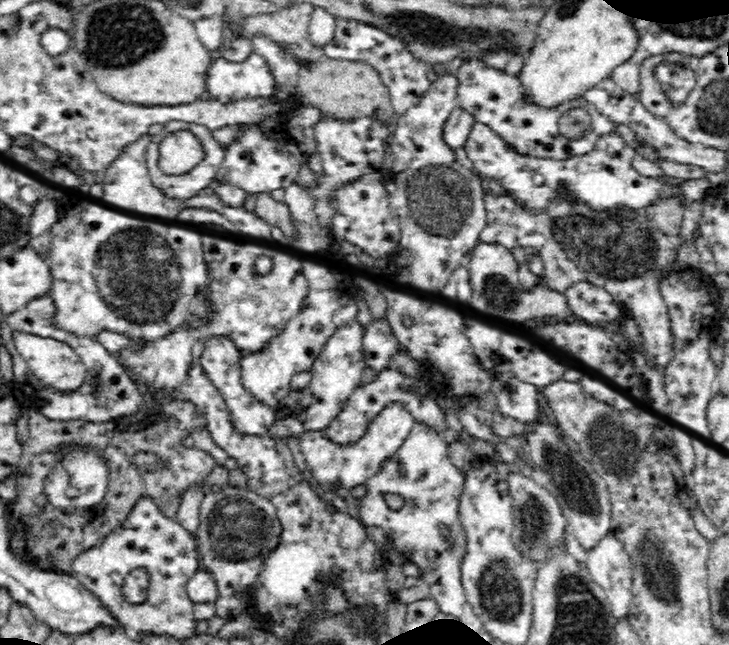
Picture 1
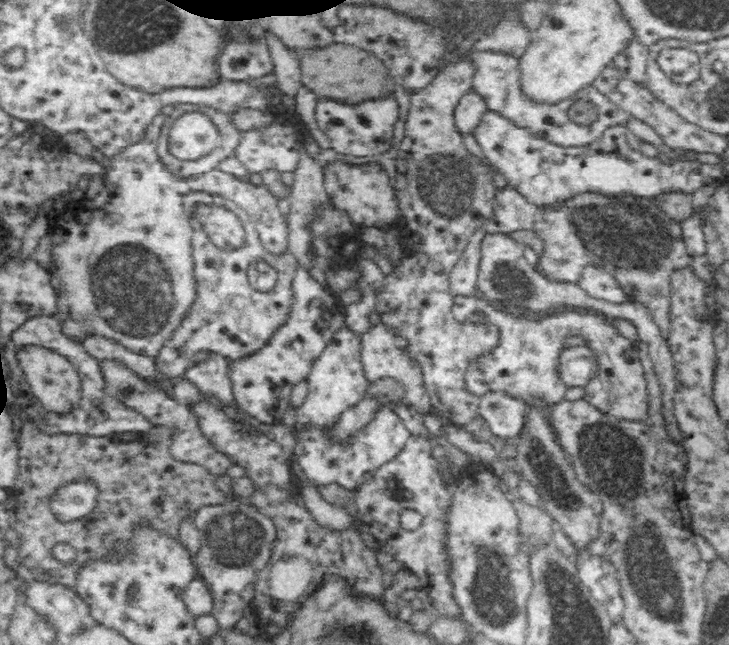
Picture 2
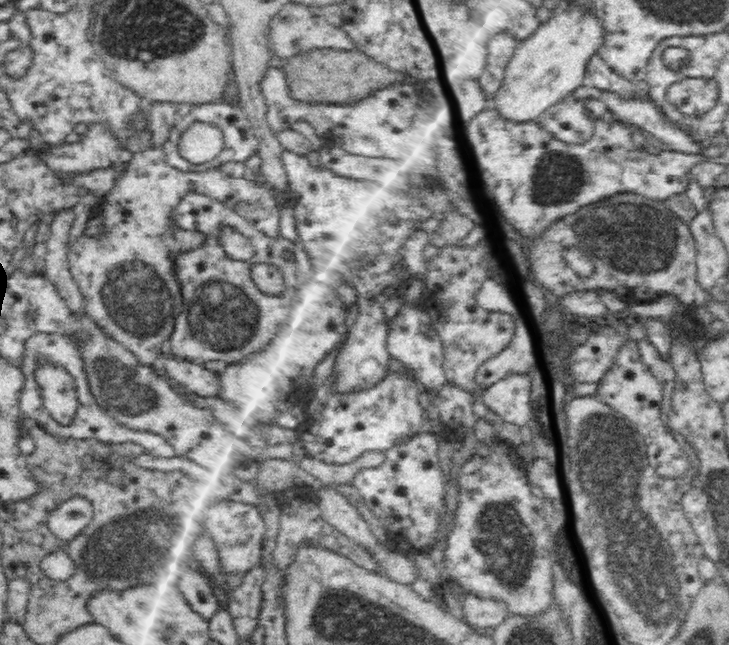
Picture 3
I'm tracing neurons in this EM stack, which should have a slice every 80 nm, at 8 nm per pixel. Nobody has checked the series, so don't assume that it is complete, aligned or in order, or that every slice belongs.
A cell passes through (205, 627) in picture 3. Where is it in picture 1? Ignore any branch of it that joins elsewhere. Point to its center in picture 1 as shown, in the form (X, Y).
(162, 547)

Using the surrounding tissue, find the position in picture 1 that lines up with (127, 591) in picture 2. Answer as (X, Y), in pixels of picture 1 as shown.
(129, 585)

